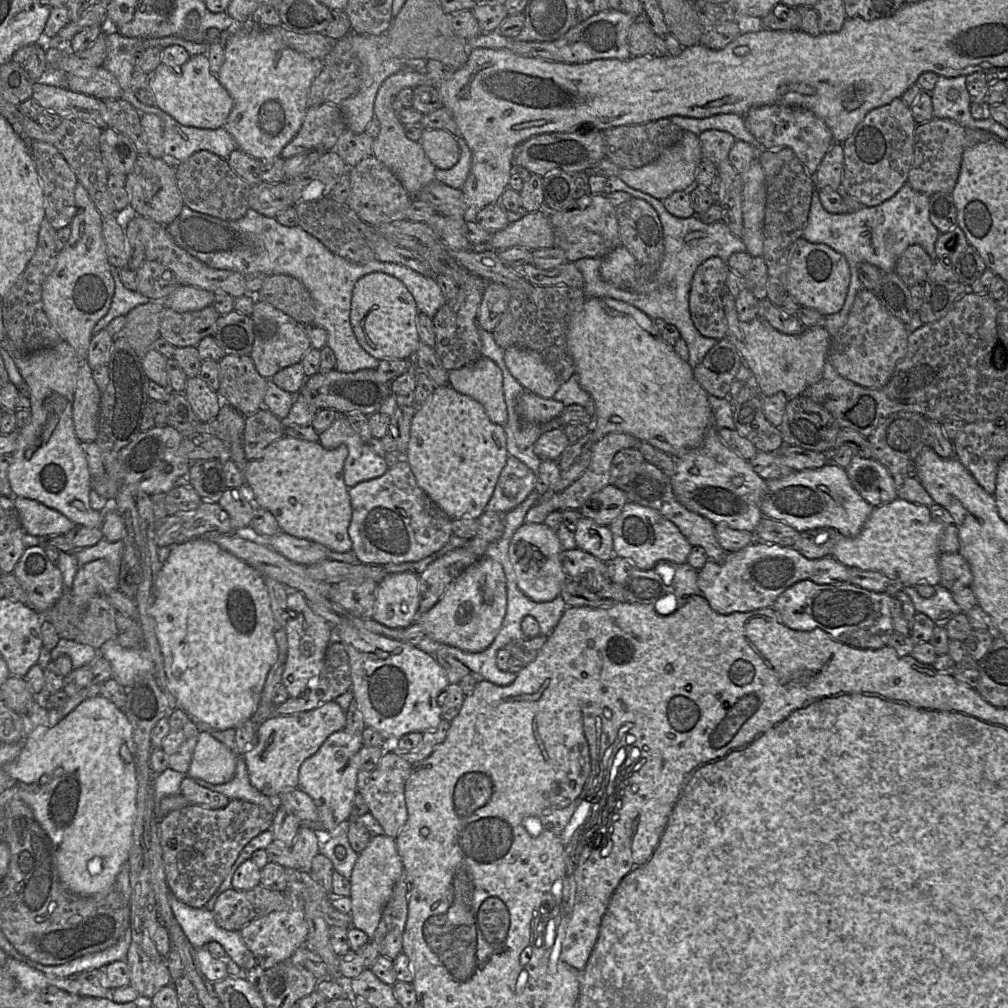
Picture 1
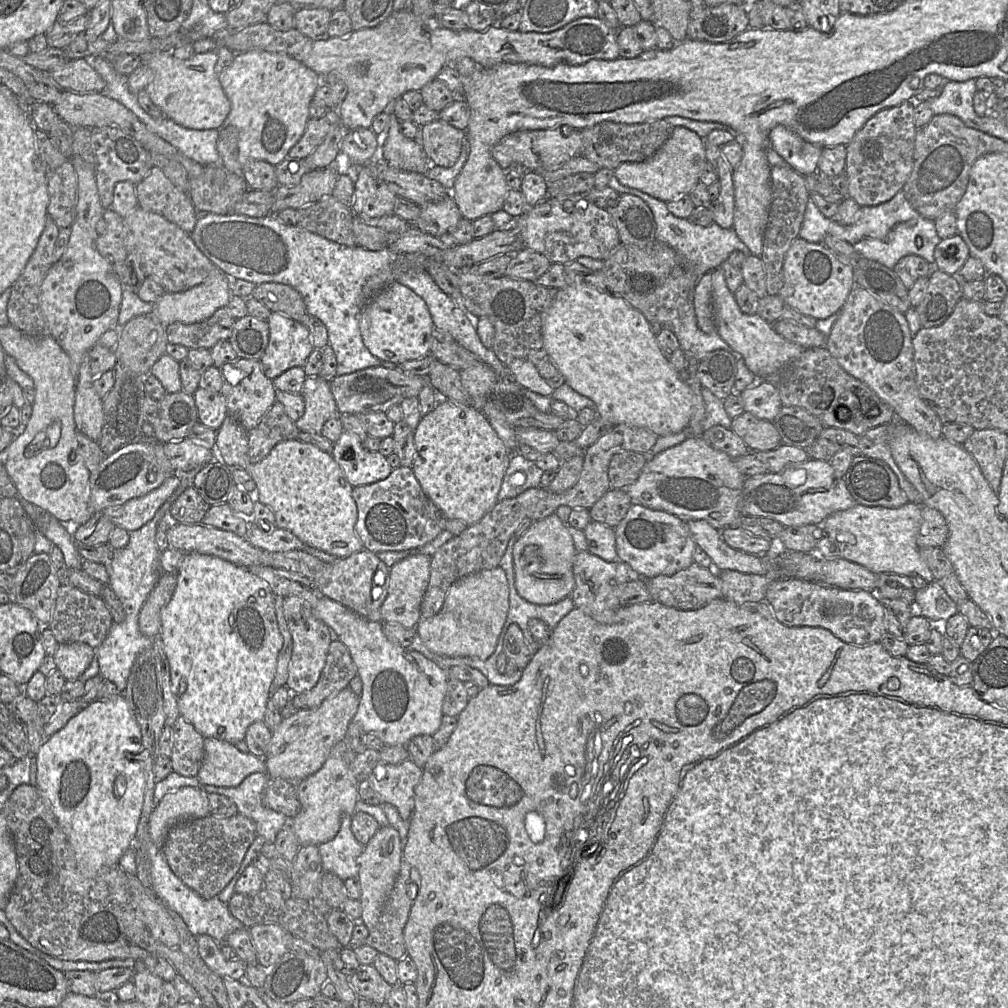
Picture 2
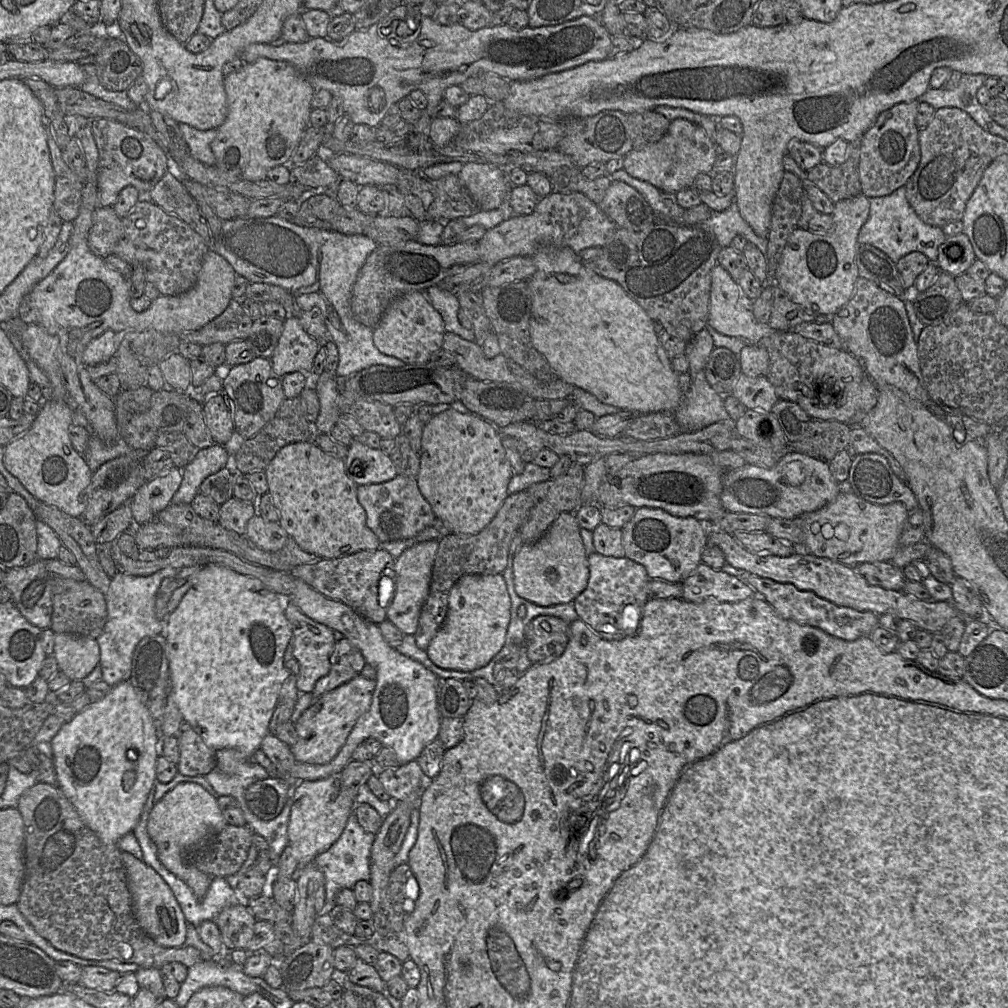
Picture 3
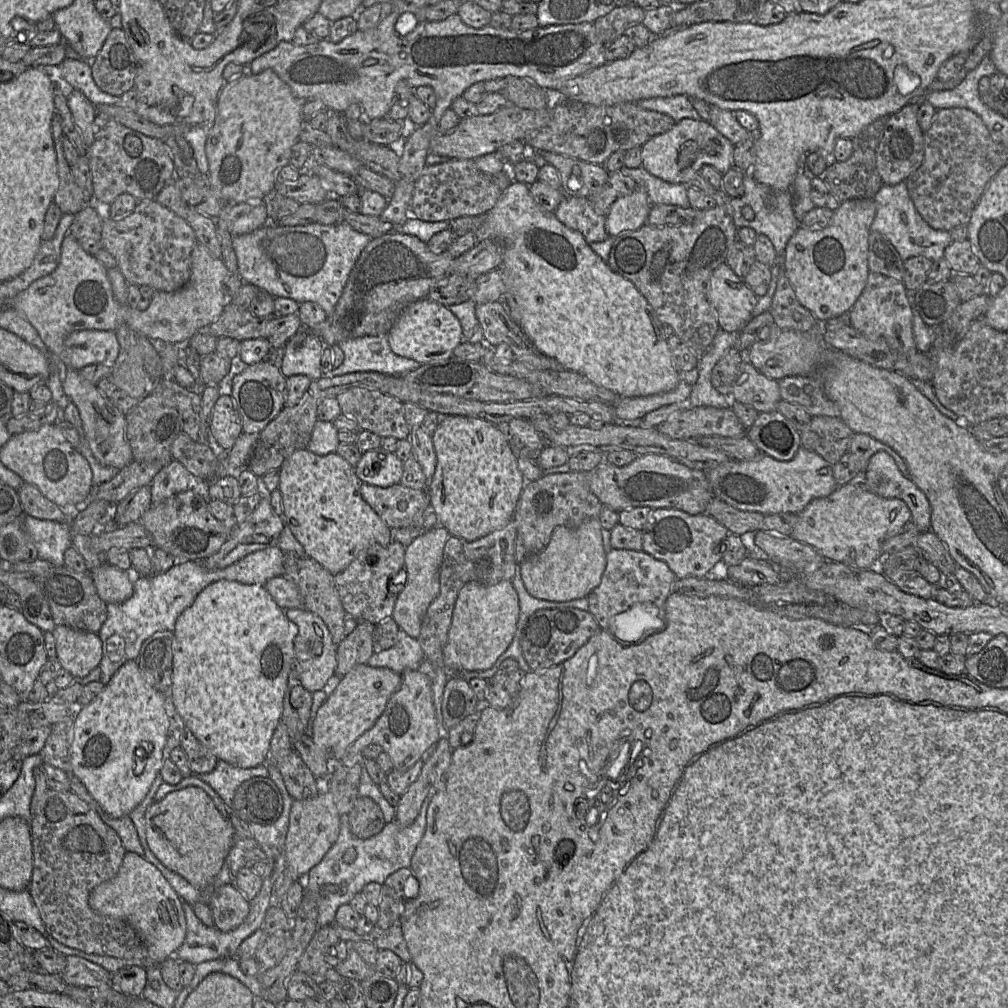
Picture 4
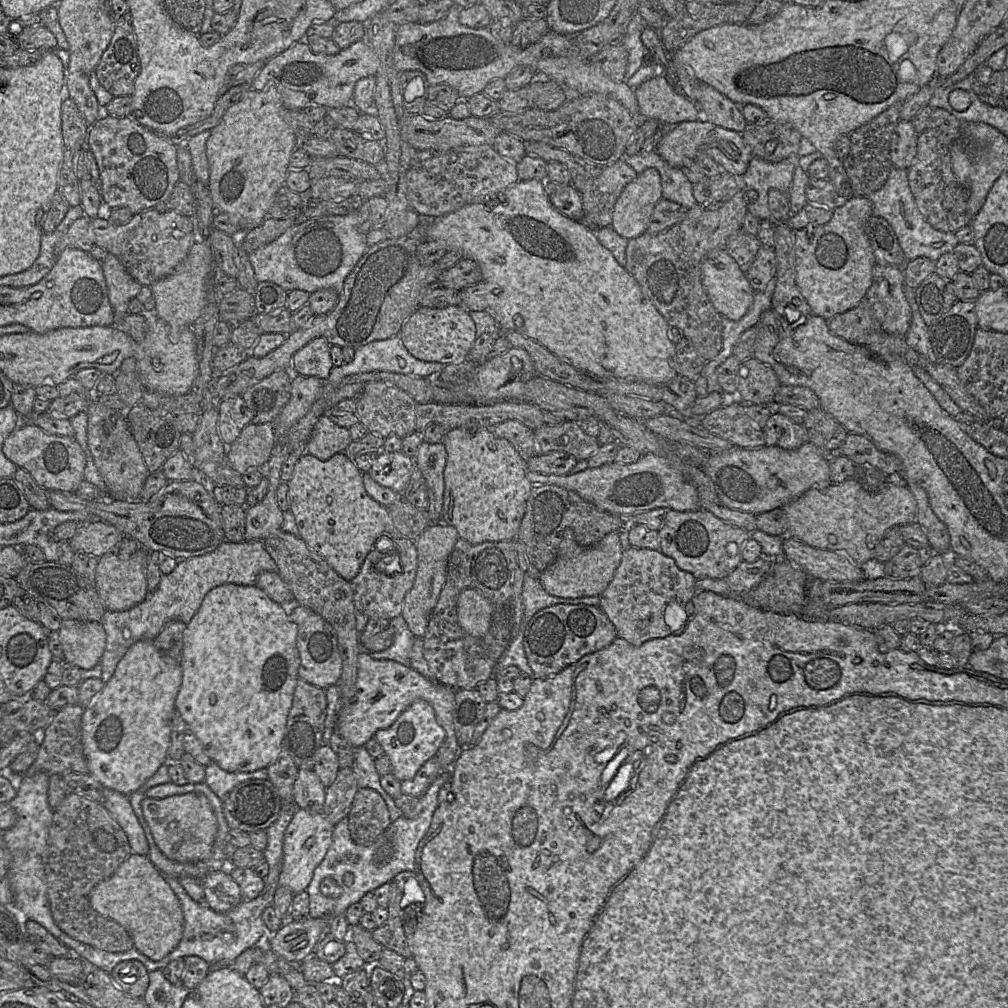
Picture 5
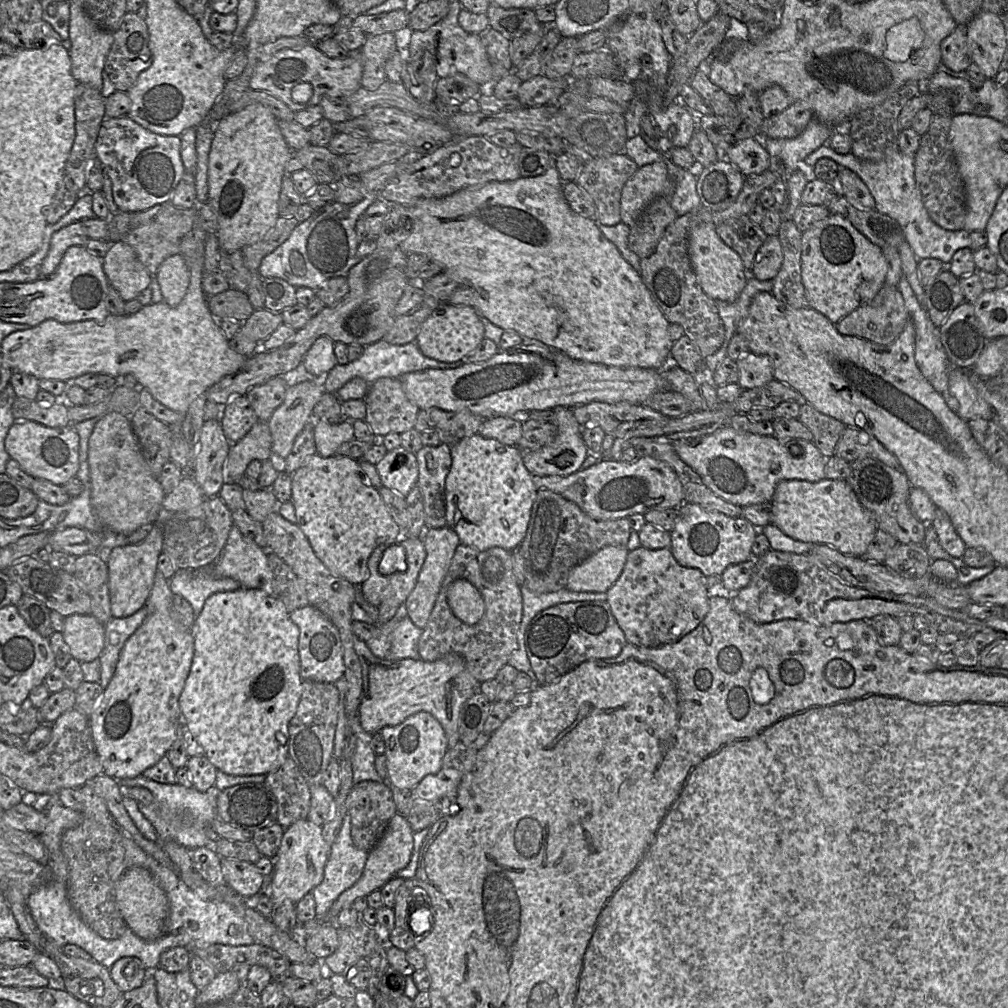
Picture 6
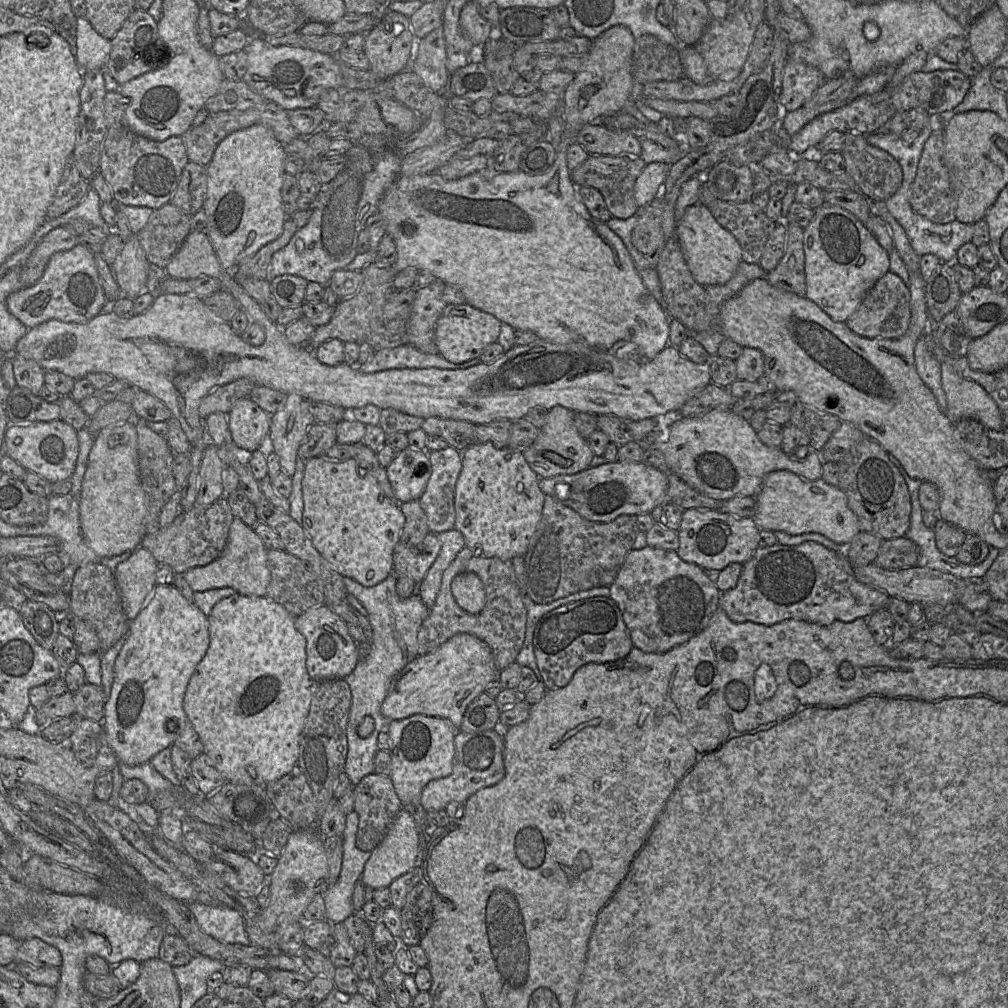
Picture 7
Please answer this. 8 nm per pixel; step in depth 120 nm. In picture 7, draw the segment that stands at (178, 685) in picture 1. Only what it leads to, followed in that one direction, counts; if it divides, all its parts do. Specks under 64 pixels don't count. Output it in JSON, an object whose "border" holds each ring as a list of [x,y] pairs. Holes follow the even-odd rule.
{"border":[[[236,593],[217,602],[208,615],[210,642],[202,660],[196,666],[184,696],[183,708],[204,746],[213,766],[220,774],[235,785],[266,785],[288,774],[295,766],[299,756],[299,737],[307,718],[311,702],[312,680],[307,673],[305,661],[305,638],[295,629],[294,618],[271,598],[249,596]]]}

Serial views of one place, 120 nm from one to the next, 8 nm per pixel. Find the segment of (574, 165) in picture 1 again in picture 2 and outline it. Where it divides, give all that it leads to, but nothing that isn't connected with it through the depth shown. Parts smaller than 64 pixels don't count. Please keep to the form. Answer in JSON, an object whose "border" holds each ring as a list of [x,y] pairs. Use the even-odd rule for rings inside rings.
{"border":[[[563,125],[546,130],[520,130],[504,136],[493,148],[492,157],[503,170],[513,162],[518,162],[529,171],[553,169],[569,159],[582,155],[583,140],[581,130]]]}

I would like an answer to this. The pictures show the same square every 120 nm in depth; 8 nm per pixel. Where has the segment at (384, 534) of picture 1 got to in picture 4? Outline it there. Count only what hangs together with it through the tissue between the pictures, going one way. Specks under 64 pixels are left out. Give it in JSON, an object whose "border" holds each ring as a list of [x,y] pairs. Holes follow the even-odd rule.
{"border":[[[361,483],[360,492],[392,530],[409,527],[430,506],[427,489],[416,490],[400,483],[389,487]]]}

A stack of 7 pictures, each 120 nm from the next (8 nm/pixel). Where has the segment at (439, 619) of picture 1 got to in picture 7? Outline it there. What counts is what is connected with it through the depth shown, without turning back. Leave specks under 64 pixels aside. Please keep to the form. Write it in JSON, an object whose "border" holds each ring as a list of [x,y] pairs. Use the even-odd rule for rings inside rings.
{"border":[[[475,573],[456,575],[451,581],[451,592],[458,606],[469,614],[478,614],[485,606],[484,586]]]}

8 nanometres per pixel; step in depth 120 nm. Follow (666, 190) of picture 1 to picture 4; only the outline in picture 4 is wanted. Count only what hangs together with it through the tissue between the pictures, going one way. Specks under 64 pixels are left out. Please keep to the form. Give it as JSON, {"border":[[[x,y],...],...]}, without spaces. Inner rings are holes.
{"border":[[[684,118],[675,123],[668,131],[656,135],[642,146],[642,167],[651,175],[673,184],[686,184],[699,174],[700,169],[709,165],[715,168],[721,175],[734,167],[734,145],[720,134],[708,121]]]}

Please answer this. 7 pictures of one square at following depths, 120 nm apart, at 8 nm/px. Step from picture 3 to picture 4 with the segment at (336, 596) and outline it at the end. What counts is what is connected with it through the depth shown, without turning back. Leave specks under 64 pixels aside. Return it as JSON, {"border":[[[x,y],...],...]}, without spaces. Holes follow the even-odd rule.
{"border":[[[398,541],[387,546],[370,545],[362,550],[350,565],[334,575],[335,585],[347,615],[358,621],[367,621],[374,625],[392,618],[397,595],[406,582],[406,547]]]}

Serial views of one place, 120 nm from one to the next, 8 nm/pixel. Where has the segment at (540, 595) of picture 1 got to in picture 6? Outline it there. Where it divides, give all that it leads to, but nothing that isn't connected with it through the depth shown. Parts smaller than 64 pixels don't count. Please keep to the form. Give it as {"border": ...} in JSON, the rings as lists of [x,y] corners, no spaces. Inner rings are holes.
{"border":[[[617,546],[600,549],[570,570],[565,589],[606,593],[619,578],[628,552]]]}

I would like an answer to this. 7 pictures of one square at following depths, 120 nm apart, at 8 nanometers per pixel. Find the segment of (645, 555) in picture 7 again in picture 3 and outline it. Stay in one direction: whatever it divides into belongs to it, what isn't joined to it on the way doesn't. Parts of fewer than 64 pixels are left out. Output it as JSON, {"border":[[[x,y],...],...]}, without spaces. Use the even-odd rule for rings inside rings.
{"border":[[[598,552],[588,555],[589,580],[587,587],[575,598],[574,607],[579,618],[589,625],[595,632],[602,631],[605,624],[616,626],[617,631],[626,628],[617,627],[621,623],[624,608],[634,603],[646,600],[646,583],[650,580],[645,567],[627,557],[604,556]]]}

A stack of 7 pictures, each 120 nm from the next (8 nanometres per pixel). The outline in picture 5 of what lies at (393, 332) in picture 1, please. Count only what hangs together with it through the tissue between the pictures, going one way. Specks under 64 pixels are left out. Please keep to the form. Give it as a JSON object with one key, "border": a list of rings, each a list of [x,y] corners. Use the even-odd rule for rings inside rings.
{"border":[[[462,306],[418,307],[402,325],[399,336],[408,352],[415,358],[444,365],[468,359],[477,338],[475,323]]]}

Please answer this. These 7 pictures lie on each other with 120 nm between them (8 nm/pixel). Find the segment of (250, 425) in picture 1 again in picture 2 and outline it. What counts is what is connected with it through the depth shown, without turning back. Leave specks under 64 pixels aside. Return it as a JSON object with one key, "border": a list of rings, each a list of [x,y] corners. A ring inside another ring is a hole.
{"border":[[[276,400],[257,426],[248,432],[249,461],[260,462],[276,444],[297,439],[299,433],[299,428],[286,414],[283,404]]]}

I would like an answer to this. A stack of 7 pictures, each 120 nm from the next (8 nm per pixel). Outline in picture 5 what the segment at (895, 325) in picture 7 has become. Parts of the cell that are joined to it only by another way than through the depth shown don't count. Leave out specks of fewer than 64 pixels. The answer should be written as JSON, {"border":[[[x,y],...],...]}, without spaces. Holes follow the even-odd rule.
{"border":[[[865,297],[858,306],[827,320],[827,326],[837,337],[864,346],[867,346],[869,333],[882,331],[881,323]]]}

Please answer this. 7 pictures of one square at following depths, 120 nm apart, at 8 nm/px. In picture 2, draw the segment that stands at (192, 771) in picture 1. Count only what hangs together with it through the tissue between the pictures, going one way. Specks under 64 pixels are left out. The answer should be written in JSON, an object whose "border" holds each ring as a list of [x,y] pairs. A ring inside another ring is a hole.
{"border":[[[205,738],[204,759],[197,774],[201,783],[237,787],[254,772],[266,773],[264,759],[240,751],[231,742]]]}

